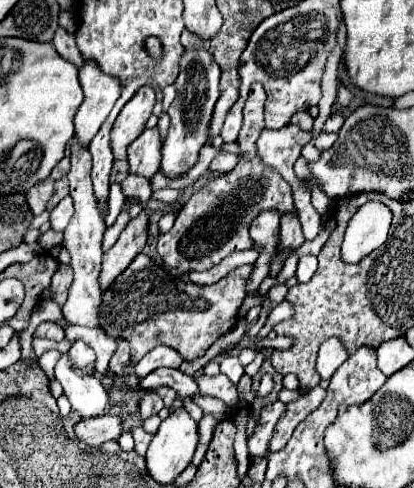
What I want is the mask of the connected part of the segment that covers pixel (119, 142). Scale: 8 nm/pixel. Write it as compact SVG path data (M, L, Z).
M141 86L135 96L119 112L111 130L111 148L117 158L111 170L111 182L123 182L129 174L127 148L145 130L149 116L153 114L155 92L151 86Z

